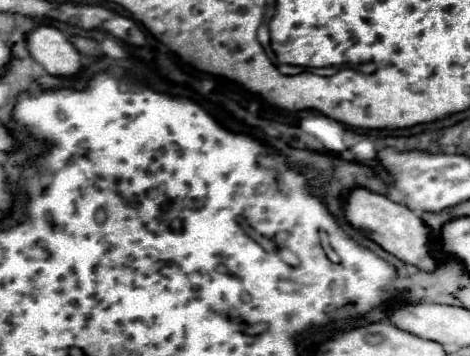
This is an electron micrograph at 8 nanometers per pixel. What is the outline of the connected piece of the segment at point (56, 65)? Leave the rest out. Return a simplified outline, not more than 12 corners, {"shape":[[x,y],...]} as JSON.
{"shape":[[53,25],[25,37],[31,57],[51,75],[81,69],[79,53]]}

